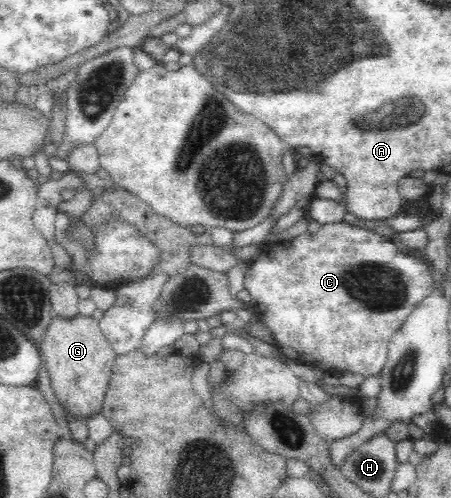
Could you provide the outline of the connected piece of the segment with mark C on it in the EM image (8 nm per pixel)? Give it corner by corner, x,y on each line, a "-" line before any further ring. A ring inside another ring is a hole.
339,222
330,224
320,224
316,232
304,232
303,234
289,240
277,241
270,245
262,246
262,252
255,259
247,264
244,287
251,296
251,306
253,313
258,320
266,323
272,332
272,339
286,357
306,364
313,364
323,371
330,373
343,373
350,371
363,375
363,377
373,377
383,369
388,356
388,343
395,332
403,325
407,316
416,309
418,303
435,287
435,269
432,271
431,261
427,261
426,254
420,250
420,254
408,254
399,250
392,240
382,238
374,231
353,226
349,223

